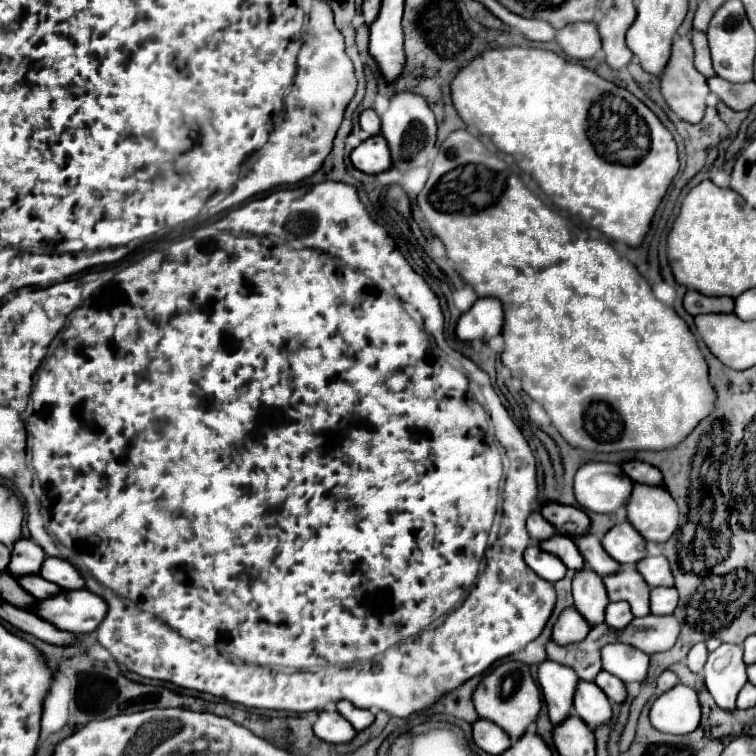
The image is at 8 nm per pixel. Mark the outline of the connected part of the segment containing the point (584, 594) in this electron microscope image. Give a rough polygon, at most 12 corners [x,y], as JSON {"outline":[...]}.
{"outline":[[589,566],[573,574],[575,608],[589,626],[605,622],[601,578]]}

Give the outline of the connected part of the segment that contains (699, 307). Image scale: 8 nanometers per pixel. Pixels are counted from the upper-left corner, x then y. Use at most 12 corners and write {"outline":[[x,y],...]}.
{"outline":[[689,290],[683,306],[691,316],[733,312],[729,296]]}

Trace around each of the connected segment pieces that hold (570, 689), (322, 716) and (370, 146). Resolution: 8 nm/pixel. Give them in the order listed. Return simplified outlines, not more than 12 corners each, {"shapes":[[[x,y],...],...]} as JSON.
{"shapes":[[[551,660],[539,684],[553,726],[569,718],[577,674]],[[319,712],[313,730],[321,740],[347,744],[357,736],[337,712]],[[381,134],[351,152],[351,162],[365,174],[391,168],[391,154]]]}

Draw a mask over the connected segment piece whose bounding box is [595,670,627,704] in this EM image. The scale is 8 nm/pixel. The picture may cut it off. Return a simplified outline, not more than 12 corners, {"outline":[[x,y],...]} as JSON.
{"outline":[[603,672],[595,684],[611,702],[623,704],[627,690],[617,676]]}

